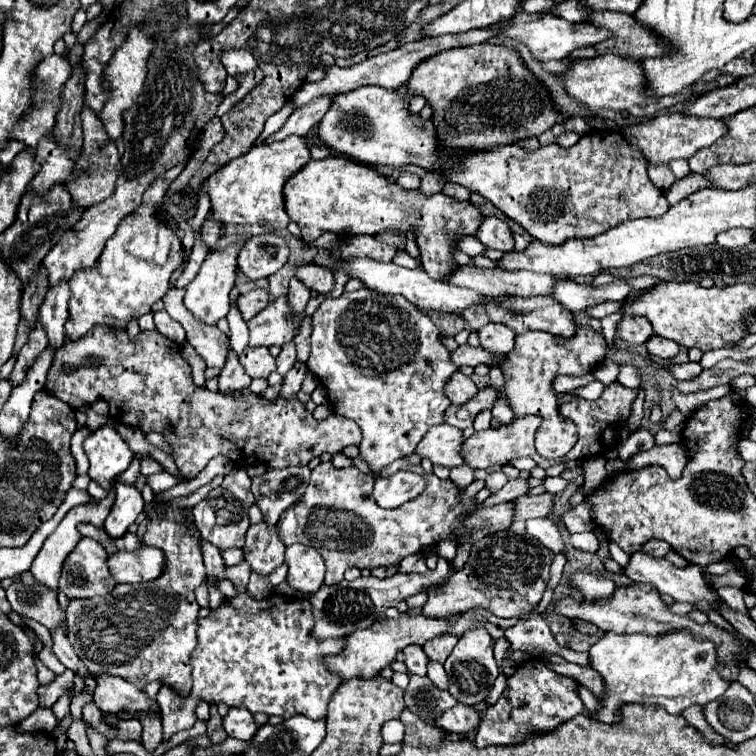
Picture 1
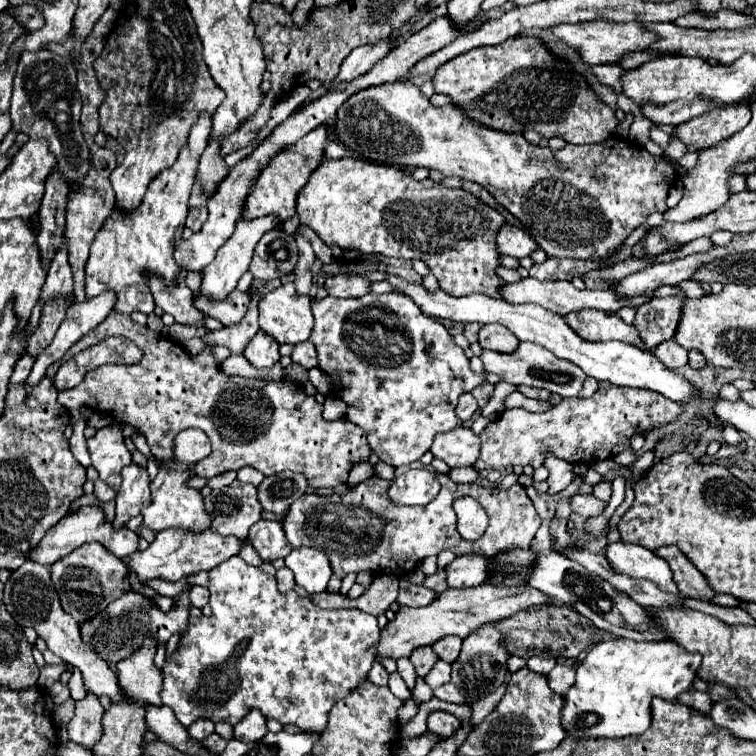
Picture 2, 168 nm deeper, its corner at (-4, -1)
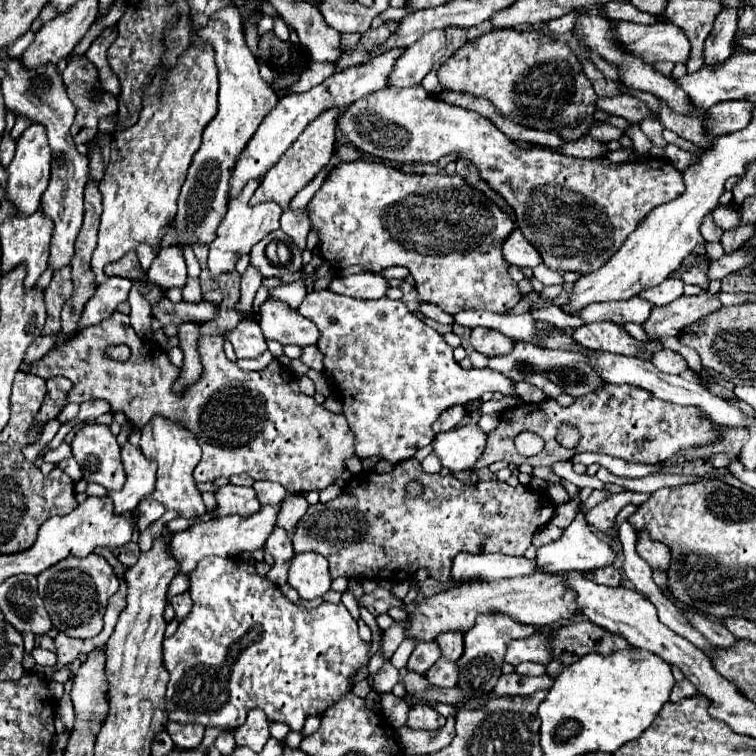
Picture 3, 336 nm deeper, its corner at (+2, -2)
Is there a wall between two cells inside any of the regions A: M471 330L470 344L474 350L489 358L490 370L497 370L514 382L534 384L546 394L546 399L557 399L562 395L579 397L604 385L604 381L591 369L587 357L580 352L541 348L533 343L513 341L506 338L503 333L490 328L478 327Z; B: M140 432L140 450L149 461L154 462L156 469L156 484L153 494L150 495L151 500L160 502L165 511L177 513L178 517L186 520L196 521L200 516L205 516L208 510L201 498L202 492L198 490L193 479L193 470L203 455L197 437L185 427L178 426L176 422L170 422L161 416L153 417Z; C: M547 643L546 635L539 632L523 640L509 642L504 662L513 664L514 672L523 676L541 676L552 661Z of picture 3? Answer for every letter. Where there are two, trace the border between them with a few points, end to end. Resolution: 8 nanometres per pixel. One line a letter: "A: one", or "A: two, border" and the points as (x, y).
A: two, border (515, 341), (512, 349), (508, 352), (488, 357)
B: one
C: two, border (514, 665), (520, 661), (535, 661), (545, 665)

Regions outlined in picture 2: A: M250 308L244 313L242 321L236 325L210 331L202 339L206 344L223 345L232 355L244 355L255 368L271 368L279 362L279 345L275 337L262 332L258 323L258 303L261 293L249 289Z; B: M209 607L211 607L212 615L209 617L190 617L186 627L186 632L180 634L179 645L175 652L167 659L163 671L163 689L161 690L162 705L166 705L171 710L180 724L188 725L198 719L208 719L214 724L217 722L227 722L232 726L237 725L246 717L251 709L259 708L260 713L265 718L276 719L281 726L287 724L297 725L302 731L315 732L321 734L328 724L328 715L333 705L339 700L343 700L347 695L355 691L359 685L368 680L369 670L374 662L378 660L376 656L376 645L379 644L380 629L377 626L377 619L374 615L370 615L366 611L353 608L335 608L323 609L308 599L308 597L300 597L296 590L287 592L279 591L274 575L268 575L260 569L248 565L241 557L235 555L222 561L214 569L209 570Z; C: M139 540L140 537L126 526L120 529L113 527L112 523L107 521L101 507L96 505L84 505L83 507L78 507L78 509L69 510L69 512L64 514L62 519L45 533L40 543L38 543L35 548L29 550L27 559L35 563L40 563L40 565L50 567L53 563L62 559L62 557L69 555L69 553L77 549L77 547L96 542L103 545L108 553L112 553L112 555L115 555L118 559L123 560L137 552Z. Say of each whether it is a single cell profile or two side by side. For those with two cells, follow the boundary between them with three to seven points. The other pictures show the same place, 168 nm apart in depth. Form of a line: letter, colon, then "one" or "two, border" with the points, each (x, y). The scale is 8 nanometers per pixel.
A: two, border (259, 327), (244, 346), (242, 354)
B: one
C: one

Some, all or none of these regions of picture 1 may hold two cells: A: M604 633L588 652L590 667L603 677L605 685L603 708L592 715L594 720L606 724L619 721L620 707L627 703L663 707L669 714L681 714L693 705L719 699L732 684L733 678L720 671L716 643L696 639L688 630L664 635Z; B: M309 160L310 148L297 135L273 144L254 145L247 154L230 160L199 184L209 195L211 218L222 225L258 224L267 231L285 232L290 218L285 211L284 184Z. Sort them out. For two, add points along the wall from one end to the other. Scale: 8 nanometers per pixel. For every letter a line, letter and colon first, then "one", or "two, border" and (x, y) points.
A: one
B: one

